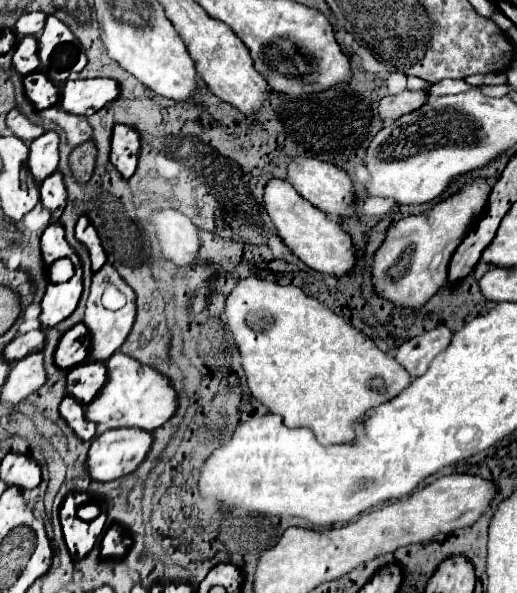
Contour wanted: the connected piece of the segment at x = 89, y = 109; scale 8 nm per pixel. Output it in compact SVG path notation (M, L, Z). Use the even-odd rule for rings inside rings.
M83 79L67 81L61 91L61 107L73 115L93 115L119 97L115 79Z

